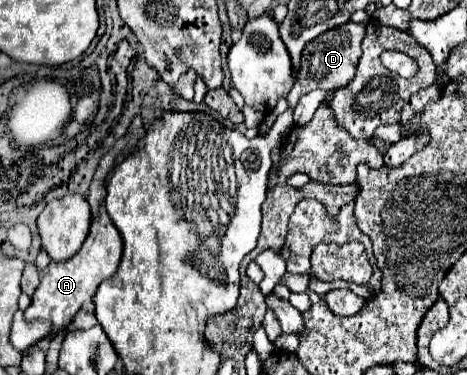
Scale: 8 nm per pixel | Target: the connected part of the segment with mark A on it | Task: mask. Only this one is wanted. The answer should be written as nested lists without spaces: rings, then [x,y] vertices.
[[[100,207],[100,217],[92,221],[90,235],[82,245],[82,249],[78,251],[78,255],[74,255],[74,259],[66,263],[48,265],[48,271],[42,275],[38,289],[32,295],[30,307],[24,311],[26,321],[36,321],[36,319],[50,321],[52,323],[50,337],[64,331],[72,323],[72,317],[80,311],[84,301],[90,301],[94,297],[98,285],[116,273],[120,259],[122,259],[122,237],[114,227],[112,219],[108,217],[106,209]]]

